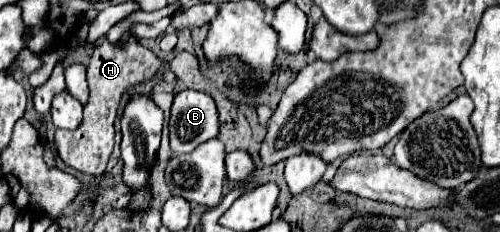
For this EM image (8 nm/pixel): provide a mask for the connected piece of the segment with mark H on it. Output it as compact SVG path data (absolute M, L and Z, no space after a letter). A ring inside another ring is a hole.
M127 36L123 44L101 40L95 46L87 66L87 82L91 96L83 110L83 122L75 132L69 130L55 132L55 146L67 166L90 175L101 175L105 172L115 144L113 124L123 92L127 88L133 88L135 84L143 84L151 80L155 74L161 72L163 64L165 64L163 58L159 58L153 50L145 48L137 36Z

